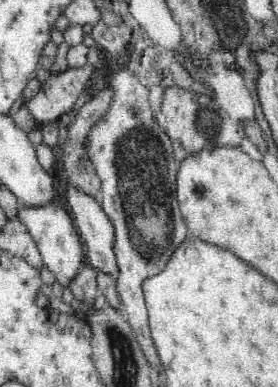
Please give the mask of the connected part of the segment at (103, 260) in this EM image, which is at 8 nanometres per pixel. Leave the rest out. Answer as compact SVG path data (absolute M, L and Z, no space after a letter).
M69 185L66 191L66 203L72 213L75 228L88 247L87 266L110 274L116 279L119 267L113 252L114 226L104 213L101 202Z

